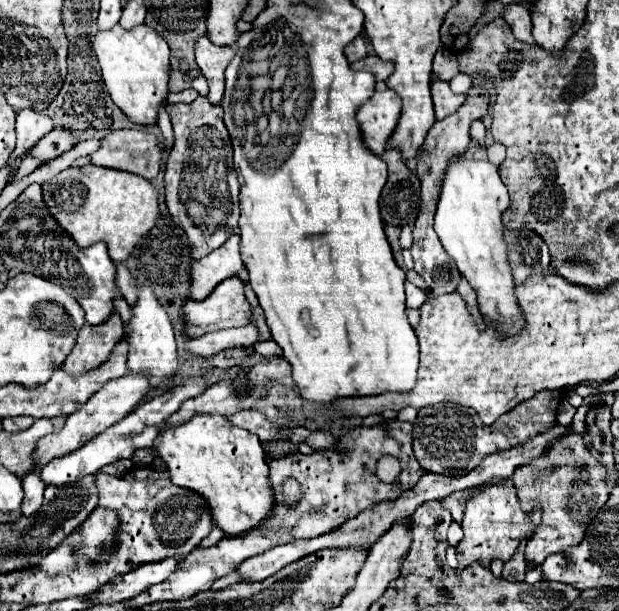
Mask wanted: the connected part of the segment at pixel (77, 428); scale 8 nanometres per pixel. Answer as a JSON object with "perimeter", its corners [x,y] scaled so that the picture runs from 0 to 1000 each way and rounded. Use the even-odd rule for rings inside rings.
{"perimeter":[[[207,612],[197,619],[187,619],[181,625],[171,625],[168,635],[152,645],[129,671],[123,671],[120,678],[113,678],[107,684],[107,694],[97,707],[78,710],[71,714],[61,730],[58,730],[58,773],[65,773],[78,756],[84,756],[84,750],[97,750],[103,743],[113,743],[116,736],[123,736],[123,730],[136,730],[136,723],[145,723],[155,710],[165,710],[174,697],[194,691],[204,678],[213,674],[216,664],[223,664],[233,648],[242,642],[242,622],[233,619],[229,612]]]}

